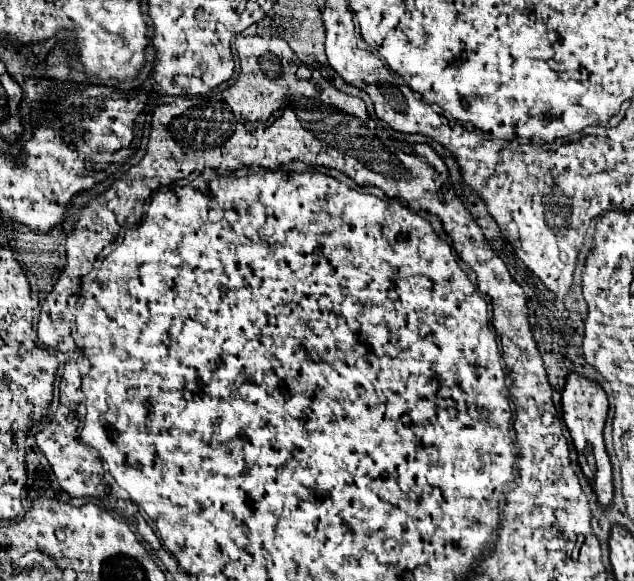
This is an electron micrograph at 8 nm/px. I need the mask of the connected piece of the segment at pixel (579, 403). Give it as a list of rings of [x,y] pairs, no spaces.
[[[569,374],[563,390],[563,420],[573,438],[573,446],[577,450],[577,462],[585,478],[589,480],[593,492],[597,494],[597,502],[607,508],[613,504],[613,474],[611,474],[611,460],[605,452],[605,442],[603,442],[605,418],[607,418],[607,396],[603,388],[579,374]]]

